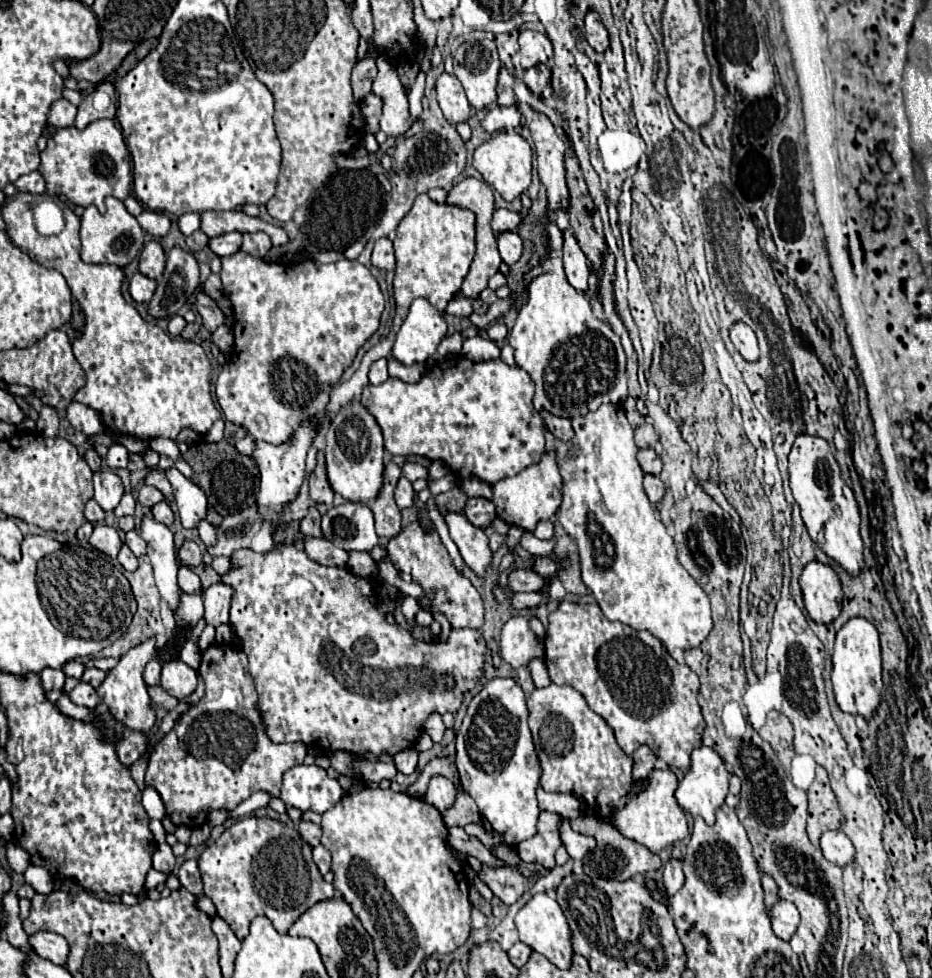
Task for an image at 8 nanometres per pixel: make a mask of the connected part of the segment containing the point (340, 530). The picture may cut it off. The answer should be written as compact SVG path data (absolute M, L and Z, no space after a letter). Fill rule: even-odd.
M347 501L323 515L323 537L345 551L371 551L379 543L373 509L367 503Z

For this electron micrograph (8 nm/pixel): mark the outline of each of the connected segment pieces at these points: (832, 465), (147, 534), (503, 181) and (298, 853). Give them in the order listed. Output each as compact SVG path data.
M805 433L797 437L789 453L789 479L793 497L801 507L801 517L815 545L835 559L851 577L857 577L865 567L863 541L859 535L859 507L851 487L841 479L839 465L825 439Z
M145 513L139 525L139 535L147 543L147 555L155 571L155 581L161 599L165 599L169 607L175 611L179 605L179 587L177 587L179 563L175 561L173 533L165 525L155 521L151 513Z
M495 133L489 141L479 145L473 155L473 167L483 175L483 179L505 199L513 201L525 193L531 185L533 151L531 145L519 133Z
M243 817L225 829L221 837L201 853L199 873L203 891L213 901L217 915L229 923L241 941L249 935L251 921L261 913L285 935L299 915L335 895L333 885L327 883L317 865L309 861L309 847L305 847L303 855L303 837L299 831L271 817Z

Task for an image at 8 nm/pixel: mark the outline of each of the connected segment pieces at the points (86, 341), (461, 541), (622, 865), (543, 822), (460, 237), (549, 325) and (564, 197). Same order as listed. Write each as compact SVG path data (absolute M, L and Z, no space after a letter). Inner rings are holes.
M17 193L1 203L7 237L33 261L47 269L63 273L73 297L85 313L85 327L79 339L73 341L73 353L87 375L85 391L77 391L75 401L93 407L101 413L107 429L119 435L133 435L137 439L169 437L177 439L179 431L189 427L197 433L207 433L221 417L211 399L211 363L201 345L191 341L177 341L155 323L143 321L141 315L125 303L121 283L123 269L117 265L89 265L79 257L79 217L57 195L49 197L33 193ZM53 199L65 213L65 229L55 237L37 233L29 203Z
M447 513L445 517L449 525L451 539L459 547L459 553L467 567L481 579L485 579L487 569L493 561L493 551L489 549L489 539L483 529L473 527L465 515L461 513Z
M585 819L585 821L581 821L577 831L579 829L581 829L583 835L591 835L597 841L597 847L589 855L585 855L585 859L583 859L583 867L585 867L585 873L589 877L607 877L607 879L627 881L627 879L631 879L637 873L649 873L649 871L661 869L661 859L655 853L651 853L643 845L637 845L633 839L627 839L625 835L621 835L607 821Z
M541 811L537 833L531 839L525 839L517 845L517 855L521 857L521 861L529 861L529 863L537 861L545 869L555 867L555 851L561 847L559 827L557 827L559 819L561 817L555 813Z
M425 193L415 199L411 211L401 219L401 223L397 227L397 237L393 239L395 257L397 257L393 295L395 295L397 309L395 309L395 319L393 319L391 331L385 339L381 339L377 343L377 347L373 347L363 357L359 371L351 379L334 385L336 388L330 393L330 402L318 421L318 433L329 428L332 414L337 414L341 406L347 405L353 397L361 395L361 391L369 385L369 379L367 379L369 367L377 359L391 355L395 335L397 335L403 319L407 317L407 311L409 311L409 305L413 299L425 297L431 301L431 305L437 305L437 309L441 309L441 313L445 311L447 303L459 293L459 289L461 289L461 285L469 273L471 261L475 257L475 249L477 249L475 247L475 233L477 233L477 225L475 225L475 213L473 211L453 207L447 203L439 205L439 203L431 201Z
M555 223L547 225L547 235L549 235L551 253L537 269L525 275L525 281L529 281L527 301L519 309L517 321L507 337L509 345L515 351L515 363L521 369L525 369L537 385L533 405L537 411L549 411L563 419L583 417L585 413L595 411L601 403L623 405L625 399L629 397L629 391L627 391L627 377L625 377L625 353L621 349L619 337L611 331L609 323L603 323L593 317L589 301L569 285L561 263L563 235Z
M521 105L521 109L535 143L539 179L547 189L547 215L565 211L569 205L569 189L565 181L567 143L555 135L555 129L545 115L527 105Z

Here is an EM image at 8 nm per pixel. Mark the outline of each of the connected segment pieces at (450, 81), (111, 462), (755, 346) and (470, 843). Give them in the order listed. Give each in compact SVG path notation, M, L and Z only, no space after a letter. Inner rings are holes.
M443 71L437 77L435 91L437 91L439 107L441 107L441 111L443 111L443 115L447 117L449 123L455 125L455 123L461 123L461 121L469 119L471 105L465 97L465 89L463 89L461 81L457 81L455 75Z
M113 443L109 447L109 453L107 453L107 465L111 469L117 469L117 467L127 467L127 459L129 459L129 451L121 445L121 443Z
M735 323L731 327L731 341L743 359L747 359L749 363L759 361L759 343L751 327L747 327L745 323Z
M449 827L447 841L453 849L457 849L461 853L467 853L467 855L473 855L475 859L479 859L485 865L503 865L495 855L491 855L485 849L485 845L481 845L481 841L477 841L477 837L467 835L465 829L461 829L461 827Z

